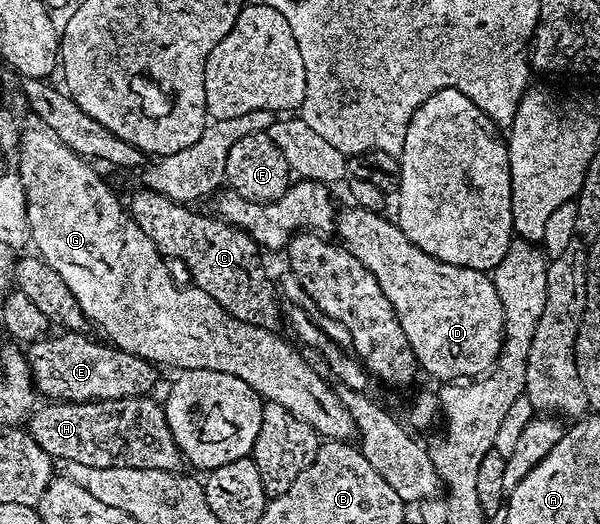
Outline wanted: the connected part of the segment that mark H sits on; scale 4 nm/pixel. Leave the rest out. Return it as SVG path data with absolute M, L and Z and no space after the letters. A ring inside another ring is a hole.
M153 396L125 397L111 401L50 401L42 403L34 414L28 417L28 432L36 439L36 443L52 459L66 461L70 465L83 465L93 469L129 469L177 470L182 463L178 445L174 441L165 408L156 402Z

